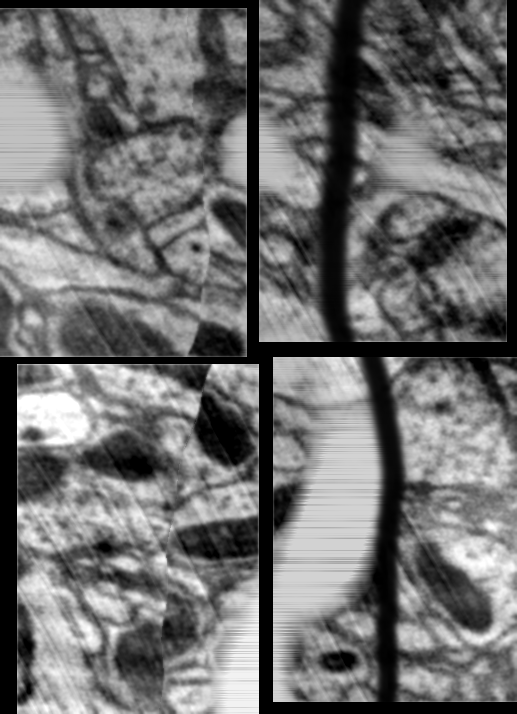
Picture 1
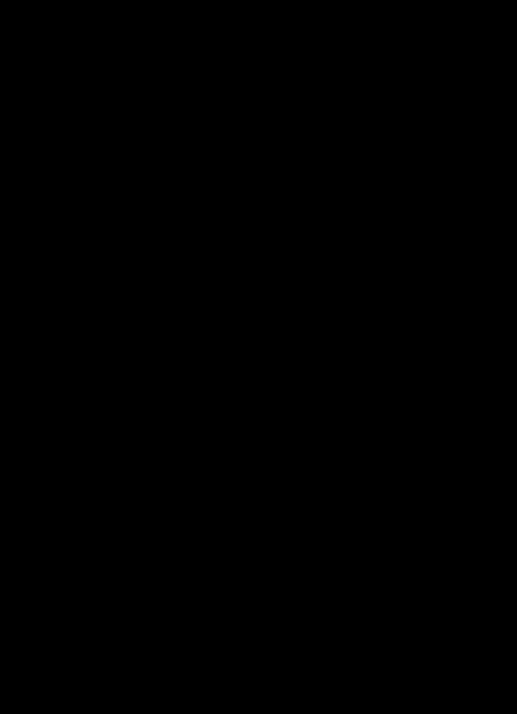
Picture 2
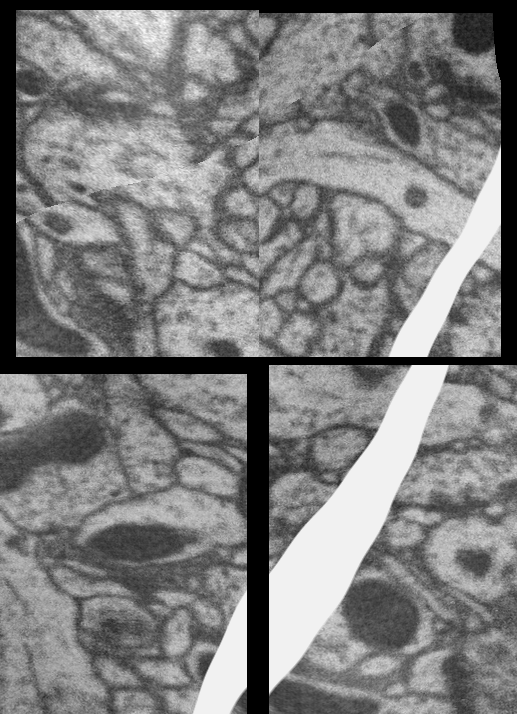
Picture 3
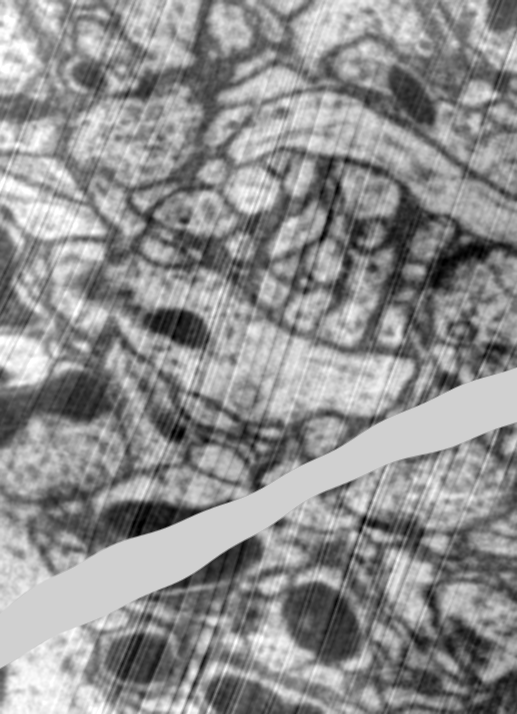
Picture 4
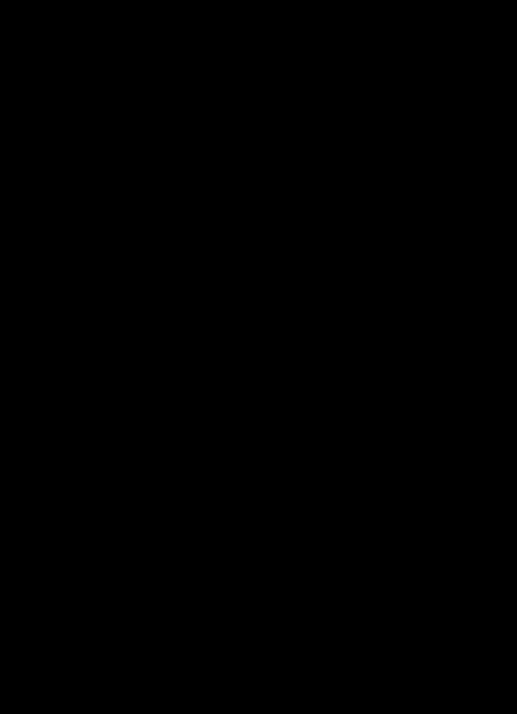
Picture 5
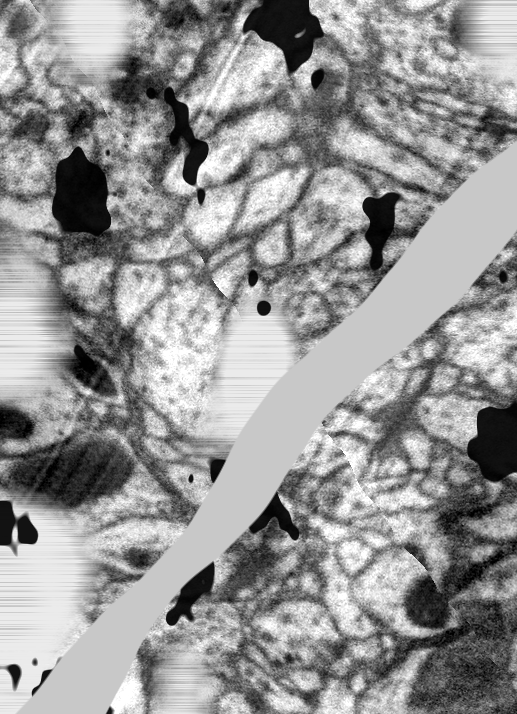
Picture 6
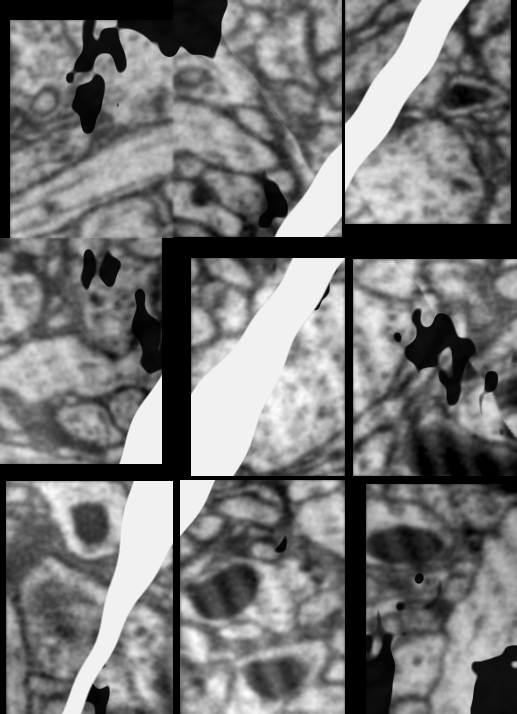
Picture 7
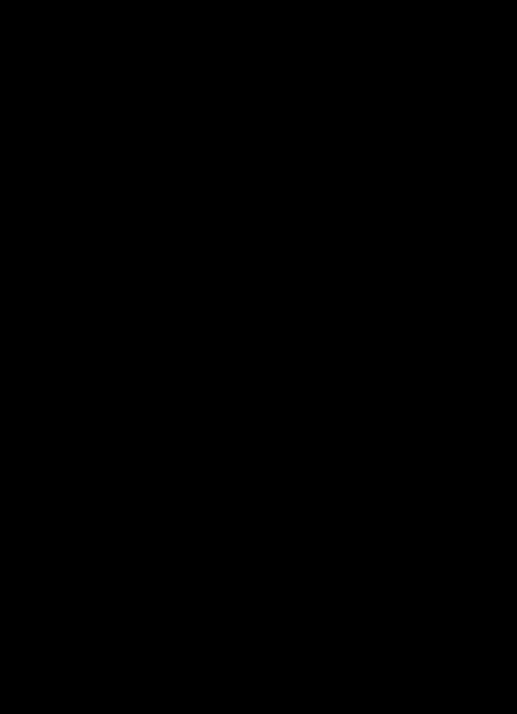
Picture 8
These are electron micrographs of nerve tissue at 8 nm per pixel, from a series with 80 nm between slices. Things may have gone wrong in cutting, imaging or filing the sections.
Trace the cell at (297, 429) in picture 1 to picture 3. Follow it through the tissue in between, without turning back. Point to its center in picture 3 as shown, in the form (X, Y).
(187, 427)

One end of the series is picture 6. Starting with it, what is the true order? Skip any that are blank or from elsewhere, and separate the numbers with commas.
6, 7, 3, 4, 1

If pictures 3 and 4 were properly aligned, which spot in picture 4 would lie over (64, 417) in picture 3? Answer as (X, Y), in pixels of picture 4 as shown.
(69, 378)

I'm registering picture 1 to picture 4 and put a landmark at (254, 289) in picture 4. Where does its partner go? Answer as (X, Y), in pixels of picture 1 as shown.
(296, 283)

